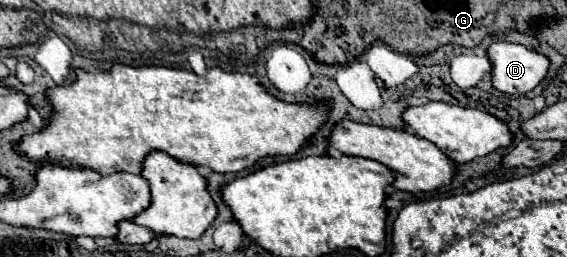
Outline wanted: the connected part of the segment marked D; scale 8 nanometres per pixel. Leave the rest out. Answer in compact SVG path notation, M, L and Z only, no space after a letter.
M493 42L487 56L493 62L493 86L505 94L531 92L547 78L551 66L545 54L513 42Z

